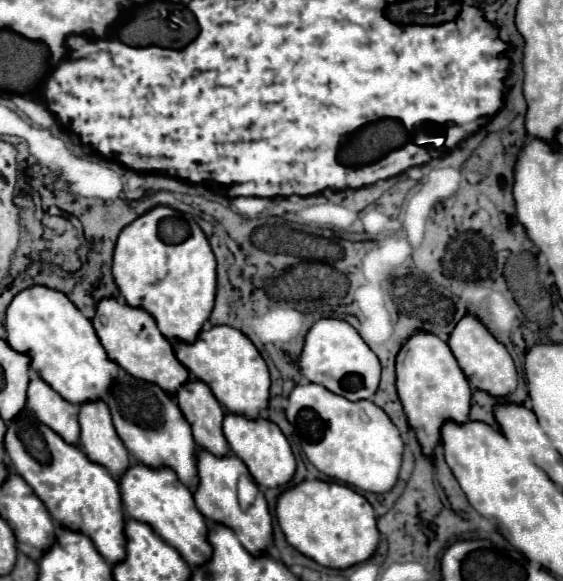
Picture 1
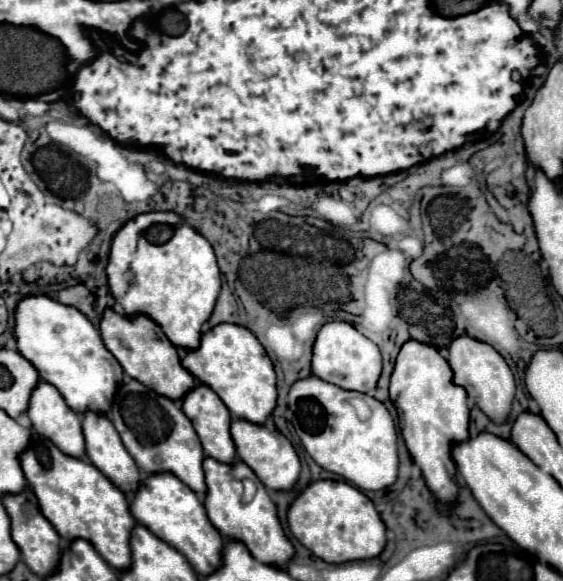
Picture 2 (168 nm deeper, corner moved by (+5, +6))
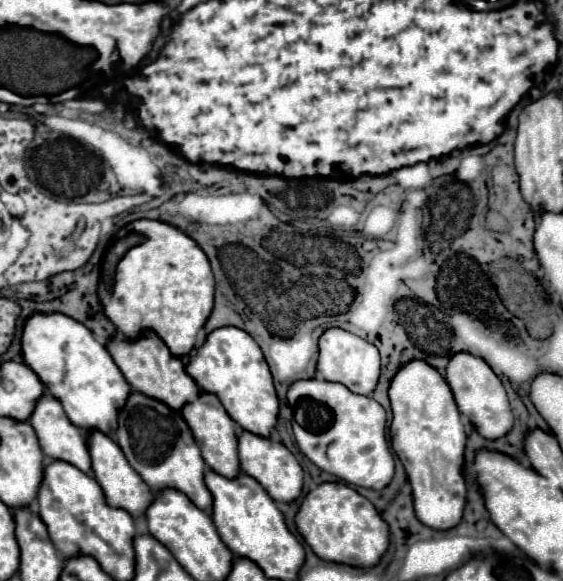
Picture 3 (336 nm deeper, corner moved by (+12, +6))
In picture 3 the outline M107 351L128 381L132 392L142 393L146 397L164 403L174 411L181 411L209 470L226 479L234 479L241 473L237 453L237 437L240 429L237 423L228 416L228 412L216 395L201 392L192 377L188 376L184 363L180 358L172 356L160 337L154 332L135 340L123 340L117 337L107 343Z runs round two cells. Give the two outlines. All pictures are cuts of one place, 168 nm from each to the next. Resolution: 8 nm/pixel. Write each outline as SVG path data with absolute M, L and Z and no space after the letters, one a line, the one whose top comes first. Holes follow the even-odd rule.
M154 332L135 340L123 340L119 337L111 339L107 343L107 351L128 381L132 392L156 399L174 411L181 411L184 405L196 401L201 395L201 389L192 377L188 376L184 363L180 358L172 356L167 345Z
M201 392L196 401L184 405L181 413L189 429L192 430L207 468L218 473L221 477L226 477L226 479L234 479L240 474L241 467L237 453L237 437L239 437L240 429L238 429L237 423L228 416L228 412L220 404L218 397L212 393Z

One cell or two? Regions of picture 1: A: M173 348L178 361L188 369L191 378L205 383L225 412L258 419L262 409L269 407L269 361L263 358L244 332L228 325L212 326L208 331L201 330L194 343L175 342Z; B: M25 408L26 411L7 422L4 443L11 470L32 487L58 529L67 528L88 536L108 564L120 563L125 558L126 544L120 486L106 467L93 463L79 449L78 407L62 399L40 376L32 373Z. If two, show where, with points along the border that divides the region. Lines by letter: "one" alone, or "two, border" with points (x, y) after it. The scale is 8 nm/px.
A: one
B: two, border (26, 411), (30, 411), (37, 419), (57, 432), (67, 442), (78, 446)

